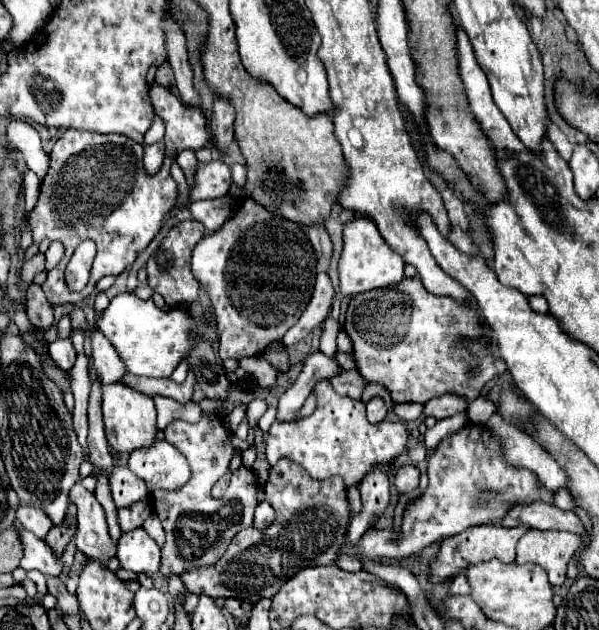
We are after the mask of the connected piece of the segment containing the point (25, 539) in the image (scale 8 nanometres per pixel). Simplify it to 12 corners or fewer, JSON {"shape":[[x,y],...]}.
{"shape":[[22,531],[24,571],[58,577],[62,559],[44,539]]}

